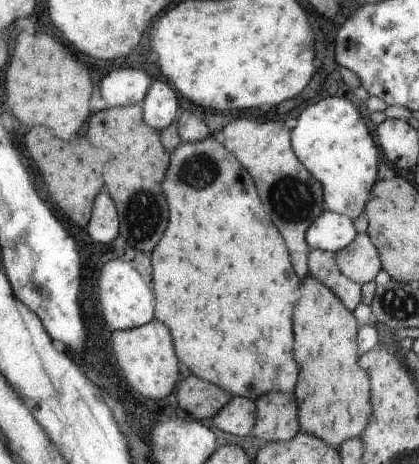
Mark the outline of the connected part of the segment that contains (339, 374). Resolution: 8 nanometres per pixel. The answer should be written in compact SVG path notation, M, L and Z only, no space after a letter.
M312 274L306 276L300 291L300 307L296 307L296 339L300 339L300 359L304 359L304 375L300 375L300 387L296 387L296 395L300 395L300 423L304 423L304 431L320 435L320 439L328 439L332 447L338 448L364 431L372 413L370 377L358 367L358 323L343 300Z

